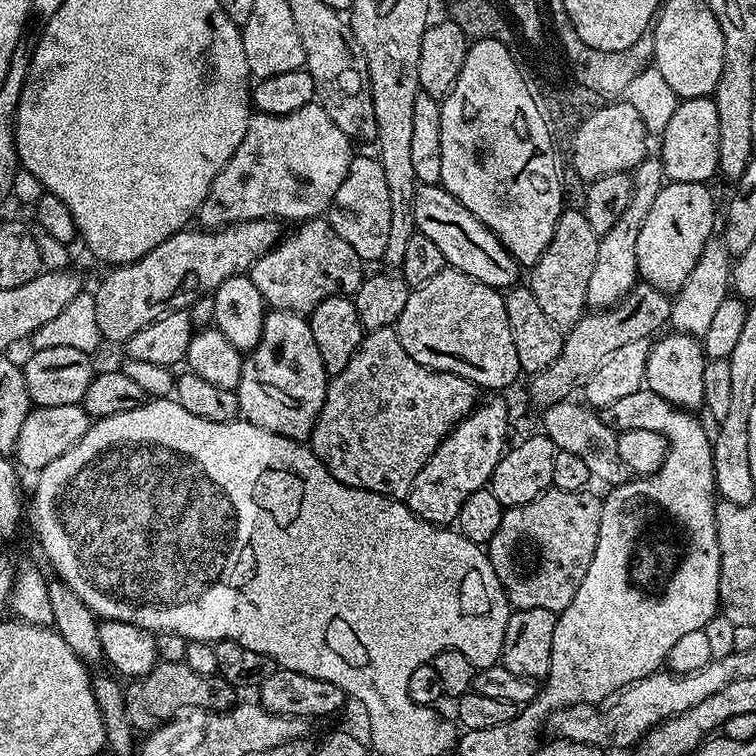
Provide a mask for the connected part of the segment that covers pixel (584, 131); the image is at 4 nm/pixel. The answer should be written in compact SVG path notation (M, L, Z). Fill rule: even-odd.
M620 102L605 103L603 108L594 110L594 114L590 114L590 118L586 118L586 122L582 122L575 129L576 137L572 140L572 168L584 179L584 182L591 182L599 176L615 172L631 173L649 155L650 133L642 120L642 115L638 114L634 106L628 102L616 103Z

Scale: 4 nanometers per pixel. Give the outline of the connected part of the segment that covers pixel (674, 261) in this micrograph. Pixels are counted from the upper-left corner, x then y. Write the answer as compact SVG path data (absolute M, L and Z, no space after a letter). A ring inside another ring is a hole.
M668 182L654 198L654 206L638 233L638 276L660 292L675 294L690 278L694 264L702 258L708 240L718 228L718 204L708 184Z

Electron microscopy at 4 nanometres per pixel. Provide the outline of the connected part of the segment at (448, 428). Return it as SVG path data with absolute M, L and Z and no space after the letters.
M395 327L368 332L358 350L346 362L346 370L335 373L328 381L322 410L312 427L310 447L324 463L326 470L351 488L361 488L404 500L412 488L418 470L438 450L438 446L452 433L452 427L464 420L478 403L478 389L466 378L449 372L433 372L406 354Z

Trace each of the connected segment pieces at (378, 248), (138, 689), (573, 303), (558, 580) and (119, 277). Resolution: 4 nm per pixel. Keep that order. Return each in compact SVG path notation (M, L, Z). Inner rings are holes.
M353 155L346 178L342 178L342 186L338 186L332 204L328 207L326 219L339 236L346 238L346 242L354 246L354 254L358 254L361 260L379 261L383 257L386 238L390 238L390 190L386 190L386 174L382 174L382 166L375 155Z
M158 662L144 676L135 677L124 689L126 718L132 723L133 729L144 734L159 728L161 724L185 710L204 708L208 712L226 712L237 703L236 696L237 689L221 676L194 674L190 666L178 662Z
M565 207L558 218L558 226L554 226L554 238L550 238L550 246L546 246L542 258L538 258L538 262L531 265L532 277L526 280L527 287L532 289L534 298L538 298L538 306L542 306L542 314L546 314L546 318L550 318L550 322L554 322L561 330L574 327L581 316L585 315L588 303L586 290L590 287L590 274L593 273L594 262L598 258L600 237L601 233L596 232L594 226L590 226L583 210L579 207Z
M549 488L538 498L522 506L504 509L502 526L486 546L488 561L494 566L494 574L502 582L508 603L516 610L550 610L561 613L574 598L590 562L594 558L594 546L598 546L598 526L602 522L602 500L592 490L567 492Z
M243 220L237 224L227 224L215 230L185 230L175 232L166 242L154 246L150 254L138 258L129 264L122 264L111 269L112 272L97 288L94 288L94 311L98 320L98 330L105 341L113 340L116 346L138 334L150 322L162 318L171 312L182 312L191 307L199 296L215 292L226 278L243 276L252 263L262 254L266 254L282 239L281 221L278 220Z

